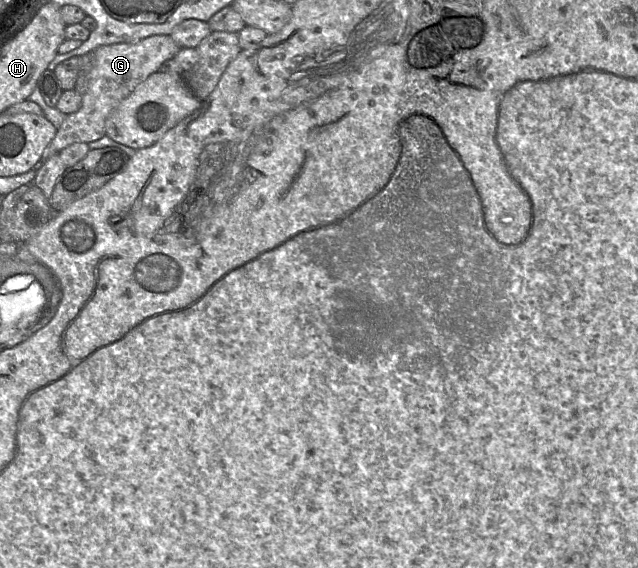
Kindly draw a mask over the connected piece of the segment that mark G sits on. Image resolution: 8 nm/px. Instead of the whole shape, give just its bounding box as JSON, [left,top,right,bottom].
[39,35,180,164]

